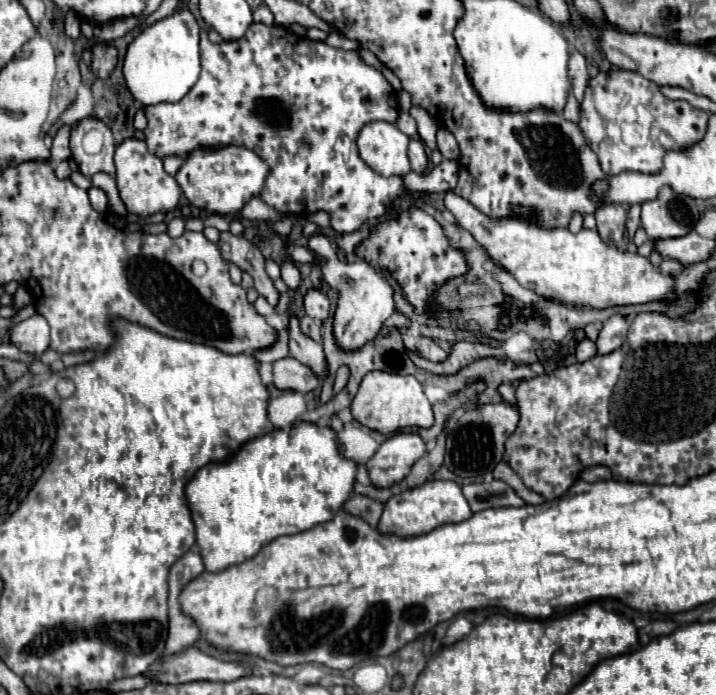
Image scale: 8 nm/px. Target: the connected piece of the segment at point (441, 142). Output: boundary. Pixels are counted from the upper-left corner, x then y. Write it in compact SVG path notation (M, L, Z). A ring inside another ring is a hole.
M444 128L438 130L438 150L442 152L444 158L448 160L460 160L460 148L456 144L456 138L450 134L450 132L444 132Z

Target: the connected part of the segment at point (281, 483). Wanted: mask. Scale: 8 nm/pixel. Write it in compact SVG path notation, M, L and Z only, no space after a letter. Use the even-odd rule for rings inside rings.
M298 424L298 428L290 428L290 430L272 430L256 440L250 440L248 444L244 444L244 448L232 456L232 460L228 462L222 462L222 464L208 464L206 468L202 468L194 480L186 486L186 502L188 502L188 508L190 508L190 514L192 514L192 522L194 522L194 528L196 528L196 544L198 544L198 552L202 556L202 562L206 566L208 572L220 572L224 570L224 566L232 566L232 564L240 564L242 560L248 560L252 556L256 556L262 546L266 546L268 542L272 542L274 538L280 538L280 536L286 536L286 534L296 534L296 532L302 532L302 530L308 530L320 522L328 522L340 508L342 504L346 502L350 490L352 490L352 484L354 484L354 476L356 476L356 464L352 460L346 460L338 454L338 448L336 448L336 440L334 440L334 432L324 426L316 426L316 424Z

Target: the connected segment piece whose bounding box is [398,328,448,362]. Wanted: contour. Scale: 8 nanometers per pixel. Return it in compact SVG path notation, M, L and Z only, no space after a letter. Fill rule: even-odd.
M398 328L398 332L400 332L402 342L404 342L404 346L406 346L408 350L412 350L412 352L416 352L416 354L420 354L420 356L432 360L432 362L440 362L440 360L444 360L444 356L448 356L448 354L446 354L434 340L430 340L430 338L424 338L424 336L414 338L414 336L408 334L408 328Z

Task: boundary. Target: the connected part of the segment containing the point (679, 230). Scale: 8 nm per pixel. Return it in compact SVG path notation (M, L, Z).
M662 188L656 200L642 204L642 226L652 240L686 236L698 222L696 200Z

